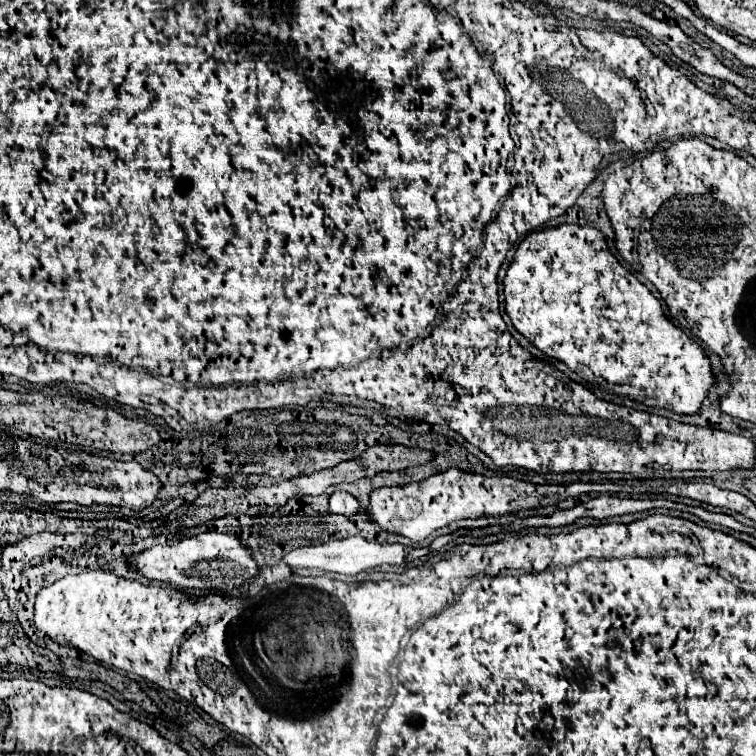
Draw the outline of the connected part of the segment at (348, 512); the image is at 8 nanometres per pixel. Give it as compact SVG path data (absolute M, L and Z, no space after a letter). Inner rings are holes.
M335 490L329 498L329 512L331 514L341 514L349 520L353 520L353 516L357 516L361 512L361 504L355 496L351 496L349 492L343 490Z

